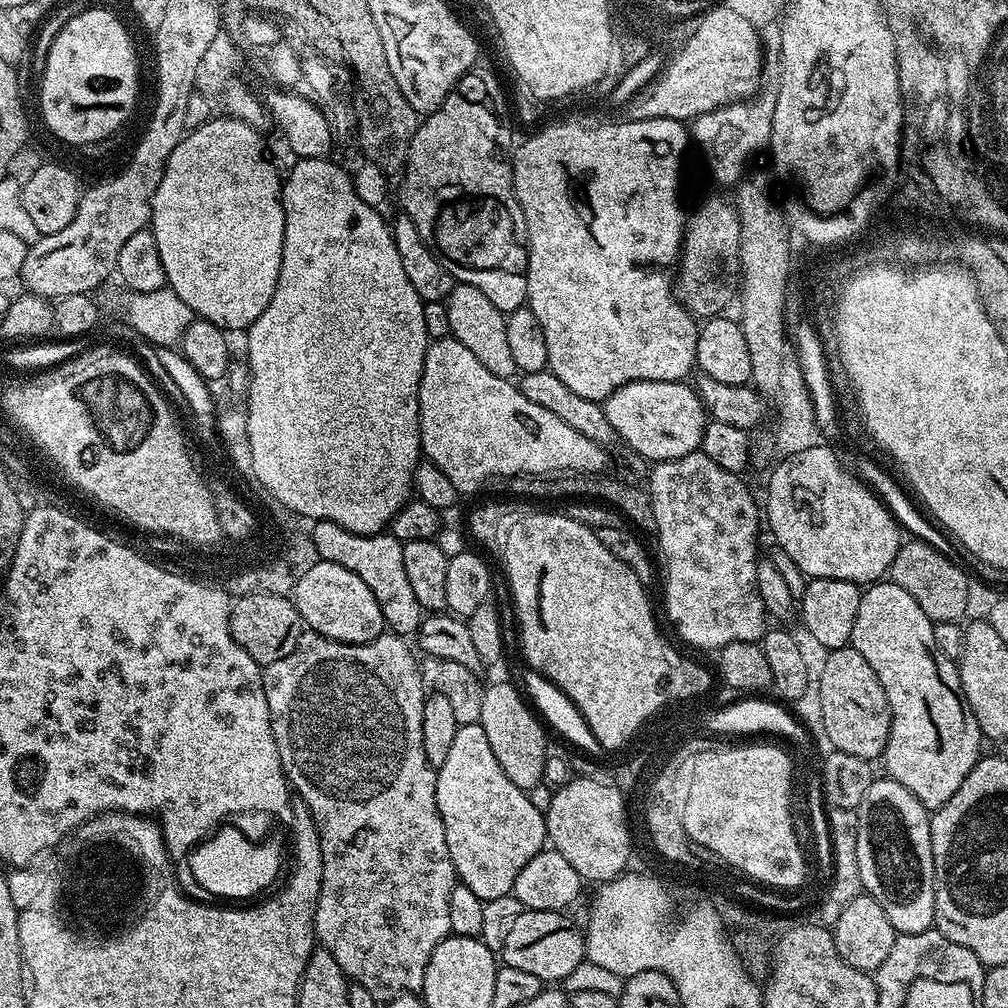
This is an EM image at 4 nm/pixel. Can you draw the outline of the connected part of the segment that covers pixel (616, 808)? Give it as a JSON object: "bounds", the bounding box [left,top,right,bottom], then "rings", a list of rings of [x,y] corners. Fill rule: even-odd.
{"bounds":[546,780,629,882],"rings":[[[571,780],[566,786],[553,791],[546,823],[551,847],[574,866],[581,881],[607,882],[629,867],[620,798],[611,788]]]}

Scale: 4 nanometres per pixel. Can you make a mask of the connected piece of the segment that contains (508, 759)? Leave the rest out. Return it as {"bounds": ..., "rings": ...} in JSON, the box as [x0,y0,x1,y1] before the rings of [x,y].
{"bounds":[479,683,550,790],"rings":[[[489,683],[484,689],[479,723],[482,730],[486,730],[490,750],[494,750],[498,766],[502,766],[502,774],[506,774],[514,786],[527,790],[542,782],[542,766],[546,766],[546,746],[550,736],[525,693],[517,685],[516,688],[512,684]]]}

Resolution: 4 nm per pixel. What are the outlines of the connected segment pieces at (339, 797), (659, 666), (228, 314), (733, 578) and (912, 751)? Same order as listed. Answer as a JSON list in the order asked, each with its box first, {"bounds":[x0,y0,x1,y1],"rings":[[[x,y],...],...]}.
[{"bounds":[263,630,458,1002],"rings":[[[306,630],[298,638],[298,646],[286,658],[263,669],[266,706],[270,706],[272,733],[278,746],[280,761],[288,783],[295,795],[303,800],[320,835],[322,846],[322,886],[316,903],[316,940],[342,966],[345,976],[353,984],[364,986],[378,1002],[396,996],[416,994],[424,987],[426,966],[434,946],[450,935],[450,890],[458,883],[450,850],[446,850],[446,830],[438,814],[436,801],[436,769],[422,750],[422,706],[426,699],[424,680],[416,669],[416,656],[408,649],[409,641],[395,634],[385,634],[365,644],[343,644],[317,632]]]},{"bounds":[503,510,664,750],"rings":[[[539,510],[535,515],[523,518],[516,528],[512,529],[510,541],[508,541],[508,568],[503,571],[508,580],[508,588],[512,591],[512,600],[516,603],[516,620],[520,623],[520,644],[524,647],[524,660],[527,667],[533,672],[540,672],[554,686],[558,686],[578,706],[582,718],[586,718],[586,726],[598,738],[598,742],[606,750],[620,748],[628,739],[632,740],[636,735],[637,725],[641,717],[649,717],[657,704],[660,704],[660,683],[664,676],[664,656],[660,656],[660,640],[656,640],[657,632],[661,631],[661,625],[656,622],[656,616],[652,613],[652,604],[648,601],[649,589],[636,577],[634,570],[630,570],[602,542],[598,542],[593,529],[582,526],[582,522],[574,522],[574,518],[566,518],[563,511],[545,512]]]},{"bounds":[150,115,286,334],"rings":[[[221,115],[221,120],[211,118],[204,125],[194,128],[185,135],[183,140],[174,146],[170,158],[166,162],[166,170],[162,174],[162,182],[158,182],[158,190],[154,190],[152,199],[152,218],[150,230],[154,234],[154,242],[158,242],[158,254],[162,257],[162,270],[167,287],[171,288],[186,306],[190,306],[193,317],[214,322],[214,326],[223,328],[229,333],[235,334],[239,330],[247,330],[270,306],[270,298],[274,298],[274,286],[278,286],[278,274],[282,270],[282,242],[286,230],[286,218],[284,217],[284,201],[282,199],[282,176],[276,173],[274,165],[268,161],[264,153],[264,140],[261,133],[252,125],[233,120],[231,116]]]},{"bounds":[647,450,766,650],"rings":[[[699,450],[682,458],[661,460],[651,468],[647,487],[654,506],[654,536],[660,539],[660,556],[664,559],[664,608],[668,611],[669,622],[686,643],[696,648],[719,650],[730,646],[730,642],[763,641],[766,613],[755,578],[756,531],[762,528],[762,512],[748,497],[741,477],[722,470],[718,462],[710,462]]]},{"bounds":[850,582,982,810],"rings":[[[873,582],[863,589],[850,641],[851,648],[870,662],[886,690],[892,719],[882,757],[887,779],[906,786],[929,810],[954,798],[954,790],[962,786],[962,778],[982,755],[980,727],[960,695],[957,661],[942,654],[934,640],[933,625],[902,586]]]}]

